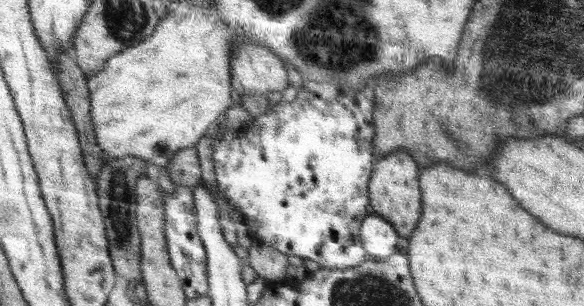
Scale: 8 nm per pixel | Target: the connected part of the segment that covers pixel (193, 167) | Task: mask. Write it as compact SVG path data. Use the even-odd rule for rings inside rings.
M195 145L178 150L173 160L166 166L166 170L173 184L193 188L197 186L202 179Z

